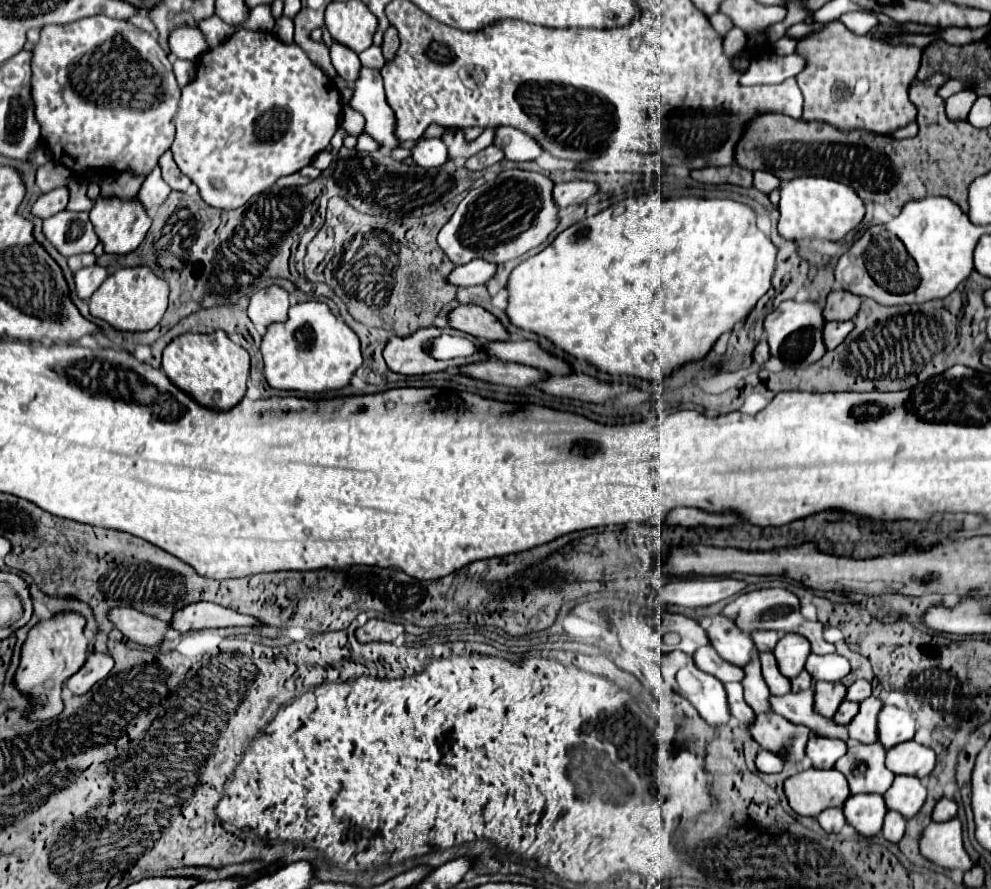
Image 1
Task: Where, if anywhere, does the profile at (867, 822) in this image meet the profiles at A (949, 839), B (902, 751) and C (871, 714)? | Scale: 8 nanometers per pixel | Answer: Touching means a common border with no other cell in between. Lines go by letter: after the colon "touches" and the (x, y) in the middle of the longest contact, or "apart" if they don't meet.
A: apart
B: apart
C: apart

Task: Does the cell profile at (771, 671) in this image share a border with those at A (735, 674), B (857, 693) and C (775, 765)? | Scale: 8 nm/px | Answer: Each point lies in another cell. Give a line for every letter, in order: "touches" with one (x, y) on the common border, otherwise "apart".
A: apart
B: apart
C: apart

